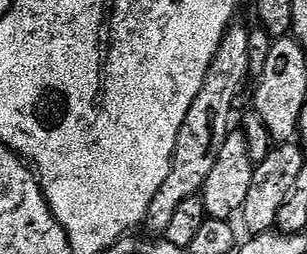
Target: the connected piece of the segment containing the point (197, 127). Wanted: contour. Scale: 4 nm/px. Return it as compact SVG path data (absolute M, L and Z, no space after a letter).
M238 51L232 61L217 59L208 69L208 77L204 81L202 91L190 103L190 111L186 111L185 122L178 133L176 150L173 152L172 169L166 176L162 187L151 200L148 213L143 224L156 235L162 235L170 224L176 209L182 204L182 199L195 197L206 183L206 175L214 167L214 159L218 159L218 151L222 151L222 143L226 143L226 135L230 132L228 120L232 117L232 104L236 96L244 89L244 80L249 79L248 59L244 51Z

